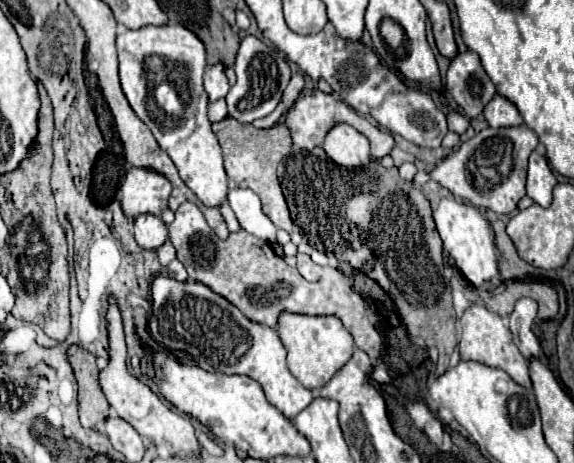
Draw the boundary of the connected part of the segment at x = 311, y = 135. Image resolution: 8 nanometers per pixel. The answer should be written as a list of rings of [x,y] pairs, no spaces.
[[[320,89],[316,91],[306,91],[306,93],[300,93],[300,97],[296,99],[296,103],[290,107],[290,111],[286,113],[284,117],[284,125],[290,129],[290,139],[292,139],[292,145],[298,147],[298,149],[314,149],[318,147],[326,133],[328,133],[328,127],[332,127],[336,121],[346,121],[348,125],[352,125],[356,131],[360,131],[362,135],[368,137],[370,141],[370,147],[372,147],[372,157],[374,159],[382,159],[384,155],[388,155],[394,147],[394,139],[390,133],[384,133],[380,131],[376,125],[372,125],[366,117],[358,115],[356,111],[352,111],[346,103],[340,103],[334,95],[326,95],[322,93]]]

